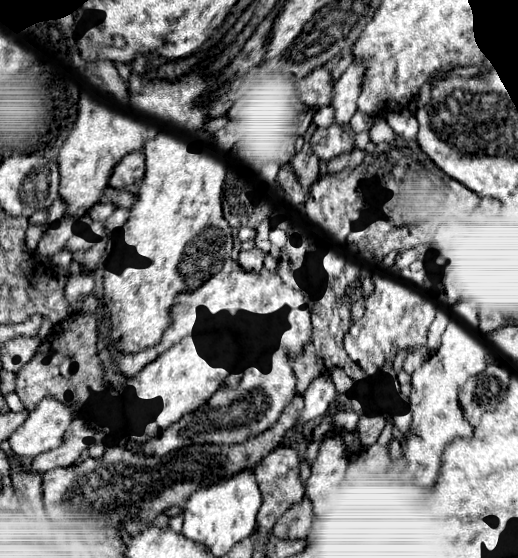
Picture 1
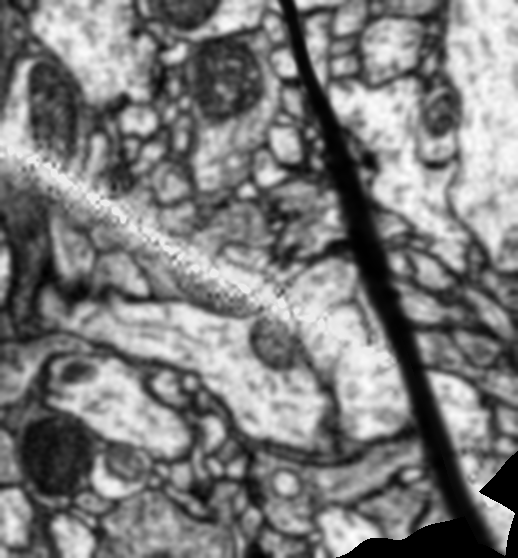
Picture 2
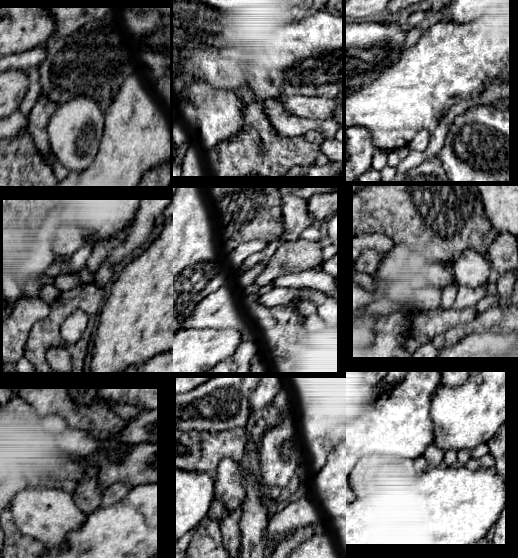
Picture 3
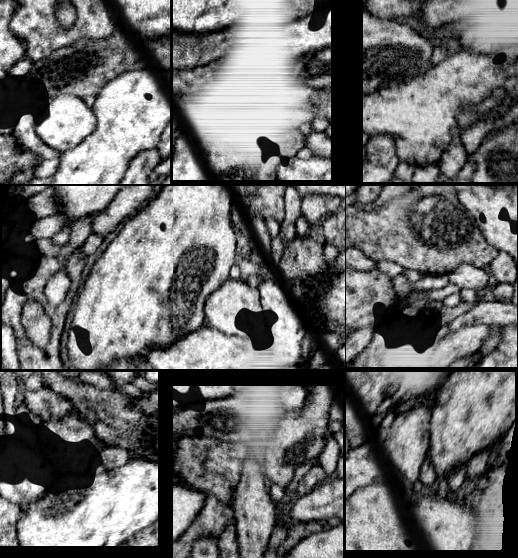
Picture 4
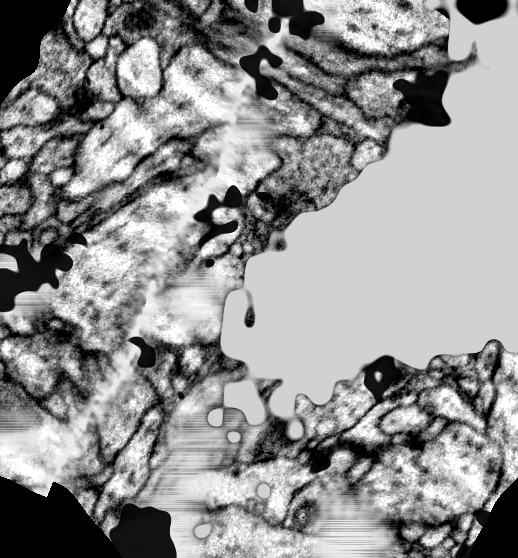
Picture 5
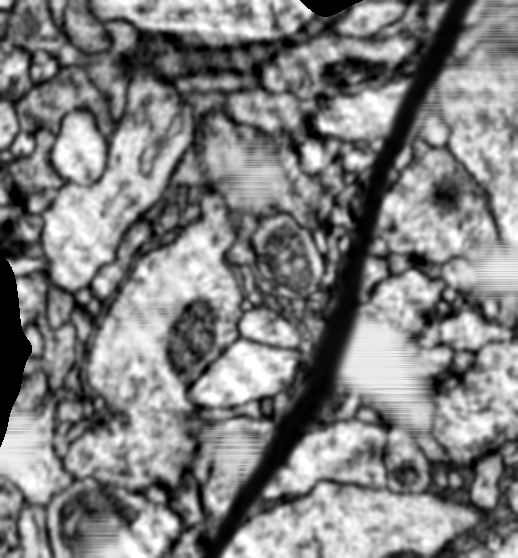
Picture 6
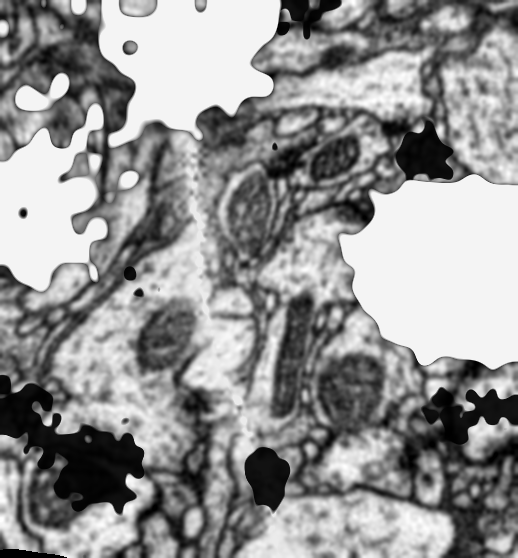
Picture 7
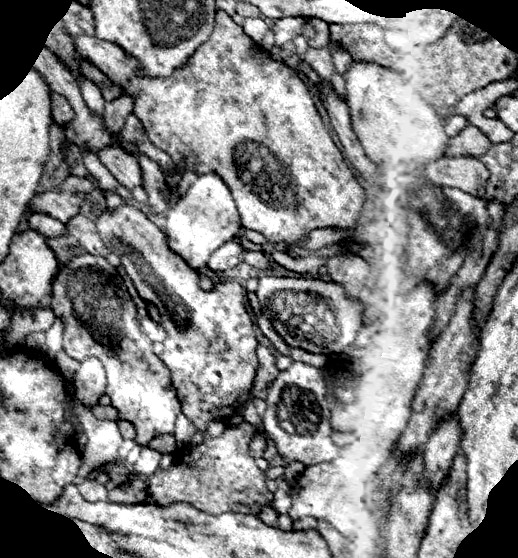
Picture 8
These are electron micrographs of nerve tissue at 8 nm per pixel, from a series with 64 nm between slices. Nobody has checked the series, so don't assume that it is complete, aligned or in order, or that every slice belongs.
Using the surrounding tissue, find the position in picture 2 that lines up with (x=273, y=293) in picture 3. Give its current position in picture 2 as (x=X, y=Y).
(x=290, y=221)

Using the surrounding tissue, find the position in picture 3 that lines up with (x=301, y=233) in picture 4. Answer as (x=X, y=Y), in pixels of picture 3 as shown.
(x=302, y=238)

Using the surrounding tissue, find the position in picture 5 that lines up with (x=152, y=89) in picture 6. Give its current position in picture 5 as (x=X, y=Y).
(x=202, y=54)

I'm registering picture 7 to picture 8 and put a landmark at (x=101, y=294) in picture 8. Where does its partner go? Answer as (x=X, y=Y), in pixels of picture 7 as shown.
(x=337, y=382)

